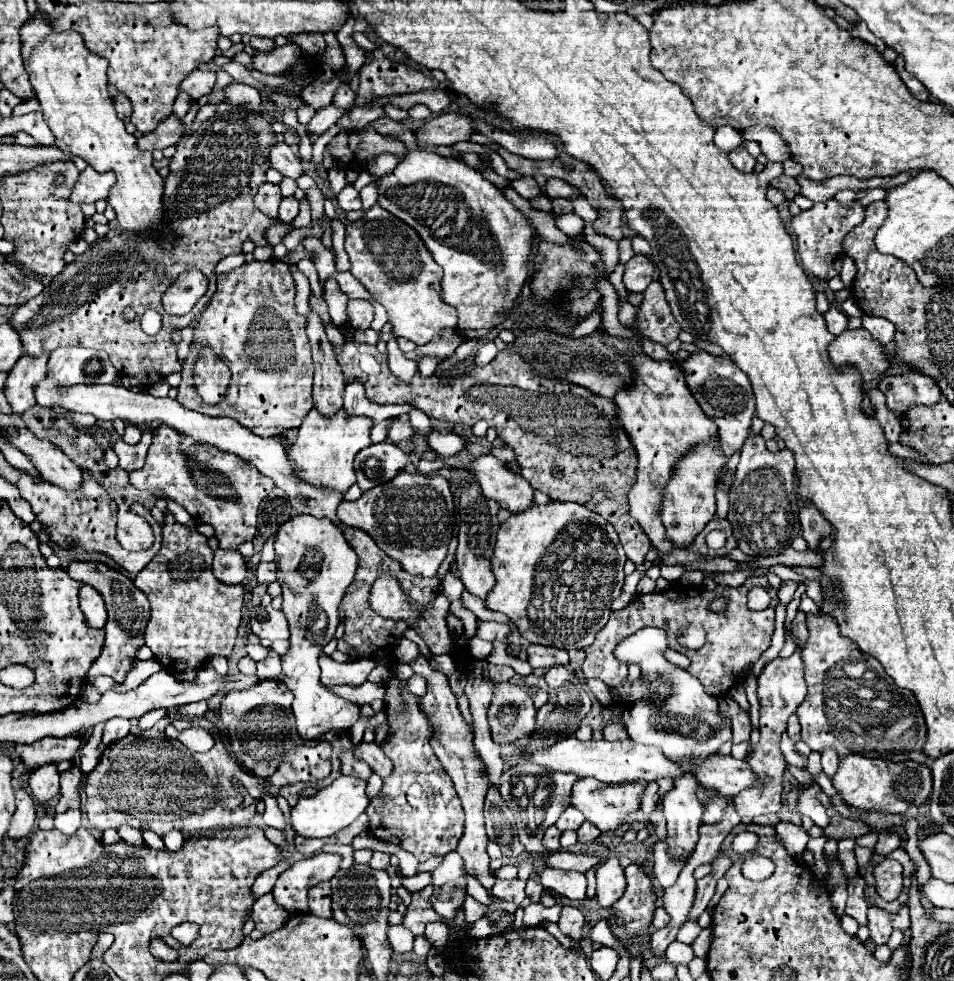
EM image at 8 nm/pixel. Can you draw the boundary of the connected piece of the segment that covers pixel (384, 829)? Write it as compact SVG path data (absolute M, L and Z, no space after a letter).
M399 679L387 683L387 723L389 739L383 747L385 755L393 761L393 771L383 779L381 791L371 799L369 809L369 831L387 843L399 845L413 853L419 863L429 857L445 857L457 849L463 835L463 807L453 789L453 781L445 773L431 749L431 727L425 713L419 709L415 695L407 691L407 685Z

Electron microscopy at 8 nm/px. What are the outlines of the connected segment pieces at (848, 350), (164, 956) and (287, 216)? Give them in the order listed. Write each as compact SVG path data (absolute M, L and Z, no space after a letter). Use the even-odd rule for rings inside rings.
M847 329L845 333L841 333L829 345L829 357L837 367L841 365L857 367L865 383L883 377L895 361L893 355L879 341L875 341L871 333L865 329L857 331Z
M154 939L151 941L149 950L155 959L161 959L161 961L167 961L167 963L171 963L171 961L177 961L177 951L175 949L171 949L171 947L167 947L165 942L162 939Z
M285 197L281 201L281 207L279 207L279 219L285 225L291 225L293 219L297 217L297 213L299 213L299 201L295 197Z

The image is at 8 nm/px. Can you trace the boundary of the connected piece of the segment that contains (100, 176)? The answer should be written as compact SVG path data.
M85 169L79 173L79 179L69 195L71 203L95 203L99 199L109 197L109 189L113 187L111 173L97 173L95 169Z

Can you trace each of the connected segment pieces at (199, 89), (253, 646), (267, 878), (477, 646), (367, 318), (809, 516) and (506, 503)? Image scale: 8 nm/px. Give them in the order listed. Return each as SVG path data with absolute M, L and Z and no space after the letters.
M195 69L183 83L181 91L187 91L193 99L199 99L203 95L209 95L215 85L215 71L201 71Z
M247 643L245 645L245 651L247 651L247 655L253 659L253 661L261 661L261 659L265 659L267 657L267 647L263 647L263 645L259 645L259 643Z
M281 861L277 867L267 869L267 871L265 871L257 881L255 881L255 885L253 885L253 895L259 897L259 895L265 895L267 891L271 891L273 885L275 885L275 881L277 881L277 877L279 877L281 871L285 871L287 867L289 867L289 863Z
M479 637L469 639L469 653L475 661L485 661L493 653L493 645L487 641L481 641Z
M351 299L347 303L347 315L353 329L369 329L373 321L373 305L363 299Z
M801 501L799 519L803 527L803 539L807 541L807 549L817 551L821 539L831 535L831 525L821 517L821 513L817 513L817 509L813 509L813 505L807 505L803 501Z
M481 455L469 463L471 475L477 479L485 497L495 499L501 509L521 513L533 507L535 489L517 473L511 473L497 457Z

